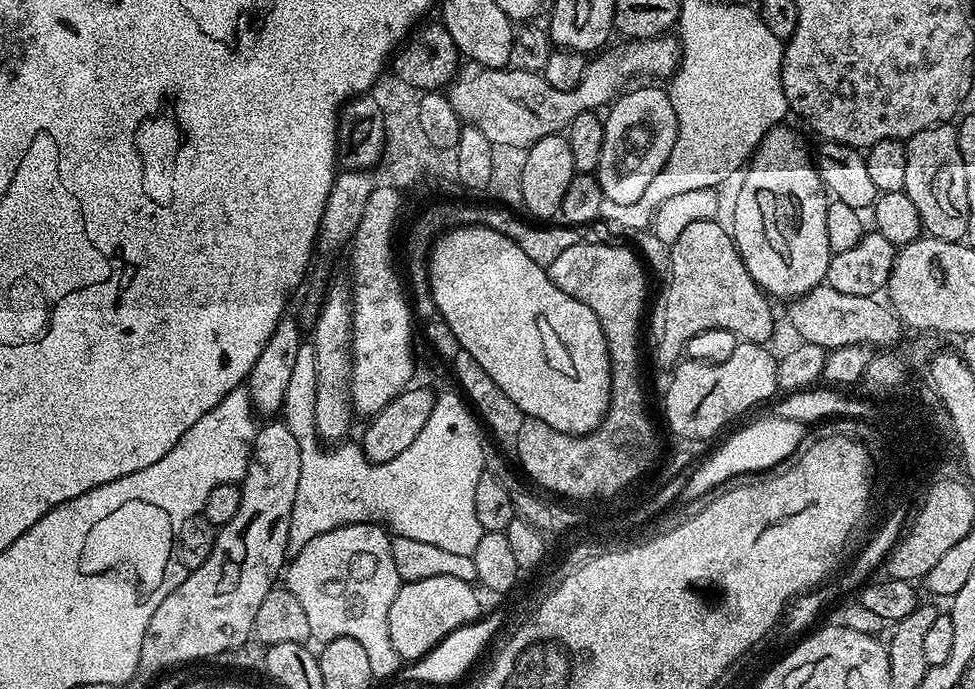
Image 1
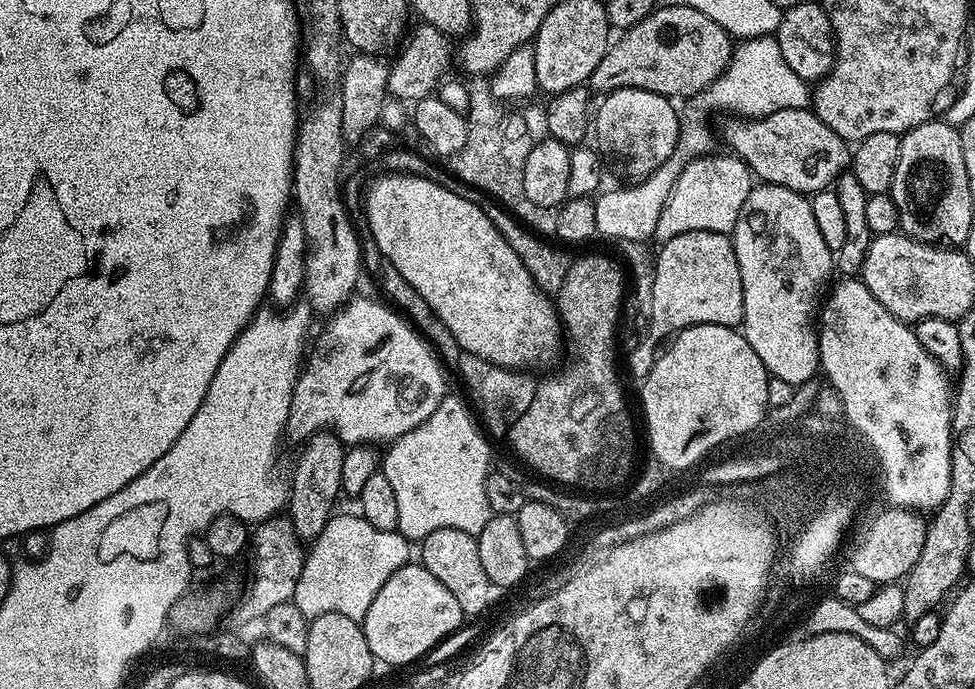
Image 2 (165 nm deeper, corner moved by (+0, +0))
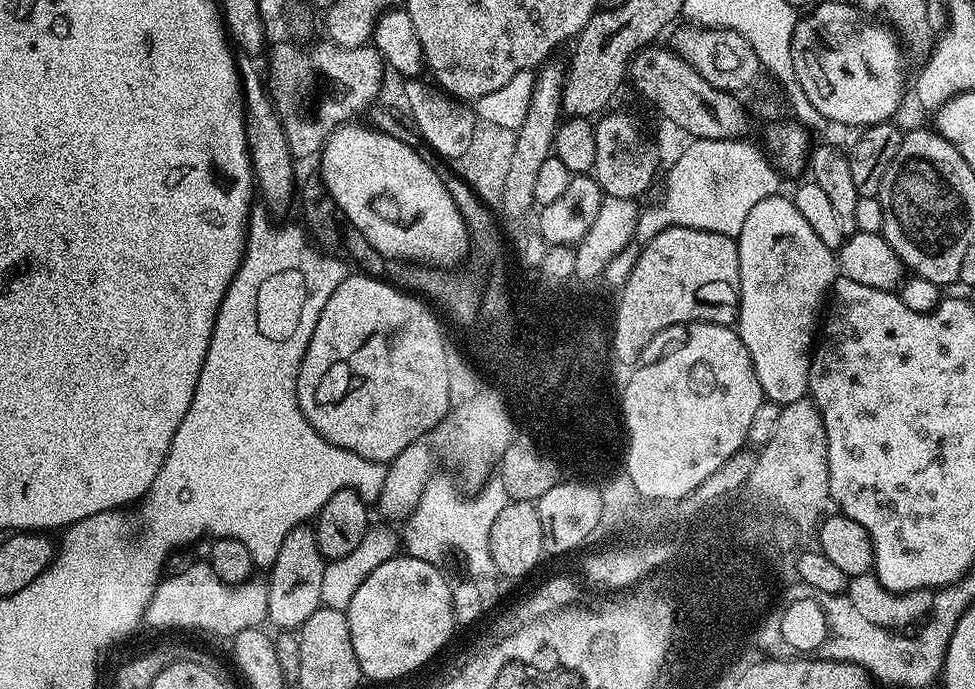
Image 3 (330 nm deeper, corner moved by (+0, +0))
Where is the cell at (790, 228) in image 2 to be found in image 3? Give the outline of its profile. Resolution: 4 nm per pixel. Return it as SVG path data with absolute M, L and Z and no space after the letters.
M784 194L762 198L762 202L758 202L758 206L754 206L754 210L750 210L750 215L746 218L746 223L743 224L740 231L738 243L740 246L740 315L738 317L740 337L754 362L754 374L758 374L758 382L764 391L764 399L773 400L773 402L781 406L797 402L799 399L808 396L808 375L812 365L814 341L818 336L818 321L821 319L822 309L829 299L832 283L836 281L838 275L837 257L834 255L833 249L824 245L818 239L818 234L814 234L813 228L806 223L806 218L802 218L802 214L798 214L798 206L794 206L791 198L787 195L784 196Z

